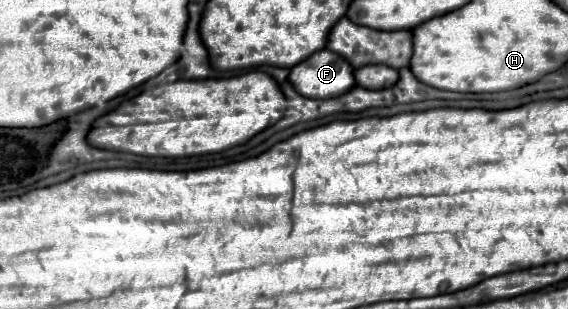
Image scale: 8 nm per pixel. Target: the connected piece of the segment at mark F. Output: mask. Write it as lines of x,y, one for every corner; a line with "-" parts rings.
321,50
321,54
313,54
309,62
293,66
287,80
305,98
335,98
355,86
349,62
331,50

